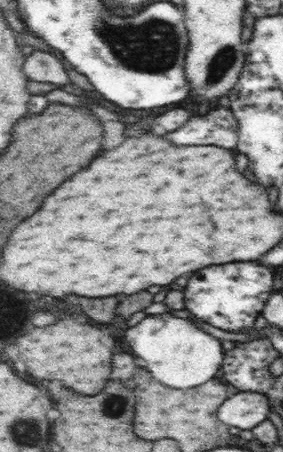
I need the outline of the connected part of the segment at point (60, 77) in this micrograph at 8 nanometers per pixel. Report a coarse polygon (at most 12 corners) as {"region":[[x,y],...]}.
{"region":[[32,52],[24,73],[34,81],[63,87],[64,65],[50,52]]}

